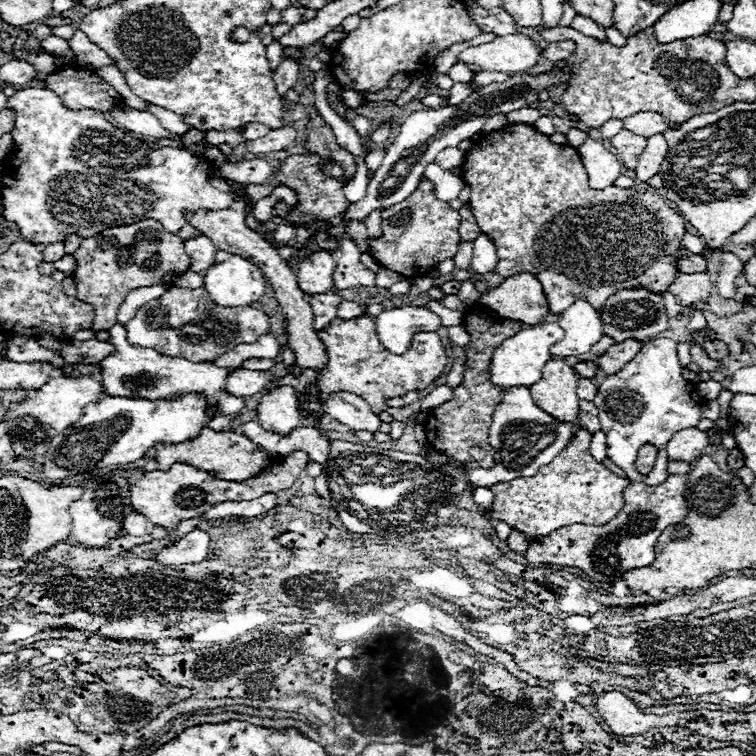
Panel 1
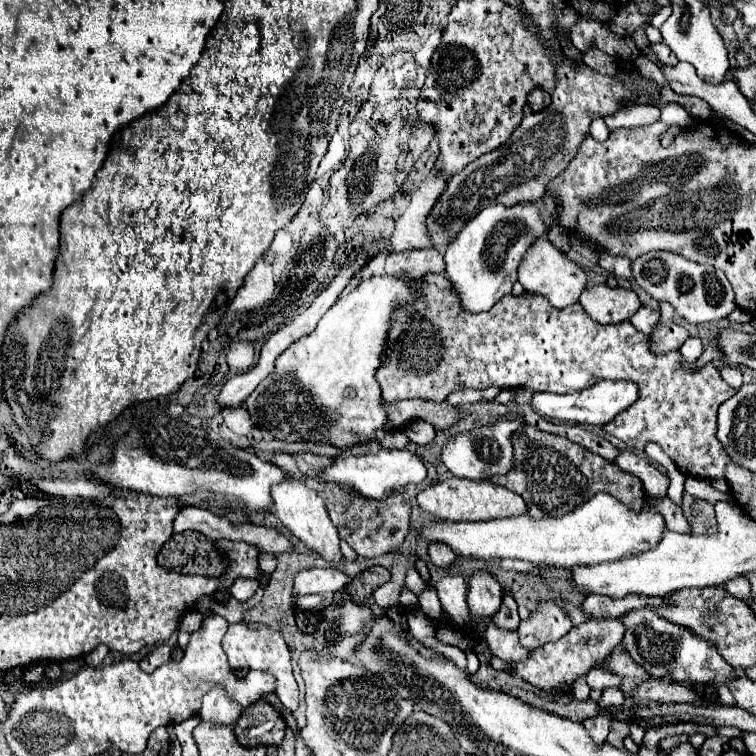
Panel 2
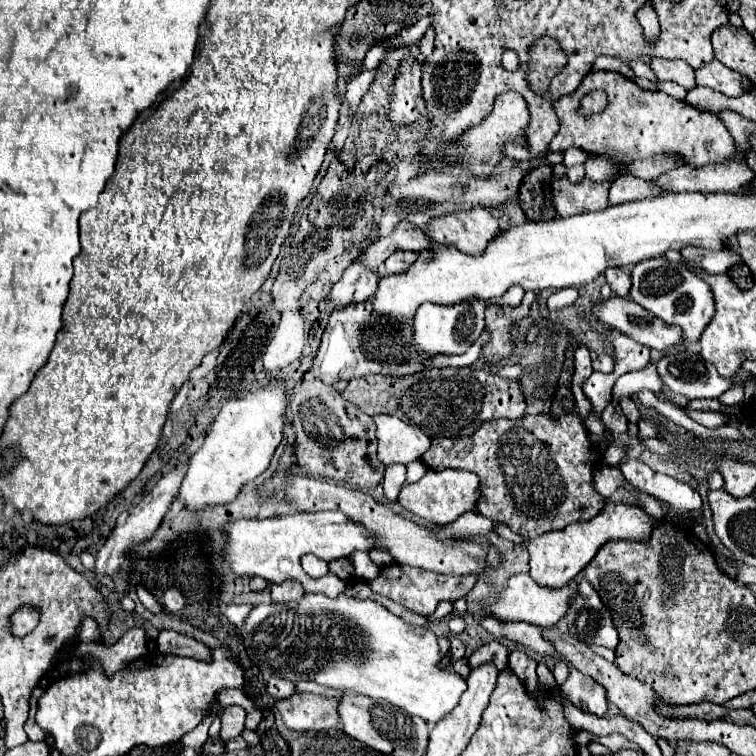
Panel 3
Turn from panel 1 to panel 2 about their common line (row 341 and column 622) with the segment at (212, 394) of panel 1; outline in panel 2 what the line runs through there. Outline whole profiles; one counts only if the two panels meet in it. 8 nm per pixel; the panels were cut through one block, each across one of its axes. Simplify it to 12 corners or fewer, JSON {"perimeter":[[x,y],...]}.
{"perimeter":[[642,104],[606,116],[610,130],[638,128],[652,124],[661,111]]}

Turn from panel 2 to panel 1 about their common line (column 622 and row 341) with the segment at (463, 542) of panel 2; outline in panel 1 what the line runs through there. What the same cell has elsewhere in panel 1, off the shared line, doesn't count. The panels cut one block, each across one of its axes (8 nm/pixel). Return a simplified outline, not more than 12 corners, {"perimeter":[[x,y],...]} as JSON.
{"perimeter":[[536,324],[504,340],[490,374],[500,388],[532,386],[564,338],[558,324]]}

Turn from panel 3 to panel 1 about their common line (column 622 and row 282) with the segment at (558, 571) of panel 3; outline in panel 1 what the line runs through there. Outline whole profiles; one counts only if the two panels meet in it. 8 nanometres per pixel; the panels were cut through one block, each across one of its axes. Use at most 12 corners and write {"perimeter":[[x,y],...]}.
{"perimeter":[[528,272],[482,294],[494,316],[540,324],[550,314]]}

